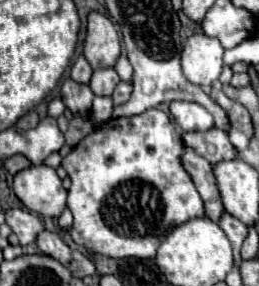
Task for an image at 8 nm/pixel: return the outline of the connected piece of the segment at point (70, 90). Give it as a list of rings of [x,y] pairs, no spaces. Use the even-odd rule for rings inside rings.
[[[67,79],[61,87],[61,99],[71,113],[83,113],[83,111],[87,113],[91,109],[93,97],[95,95],[89,89],[89,85],[81,85],[81,83],[75,83],[71,79]]]

